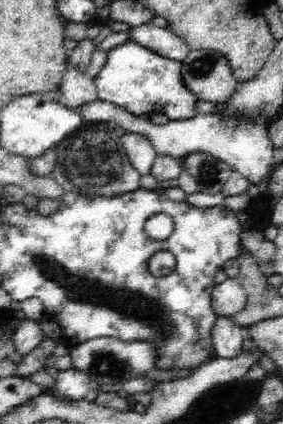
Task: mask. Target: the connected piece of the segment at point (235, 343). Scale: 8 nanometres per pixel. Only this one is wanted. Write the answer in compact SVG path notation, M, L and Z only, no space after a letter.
M218 316L212 330L212 343L217 356L226 359L239 356L244 333L245 329L238 326L231 317Z

